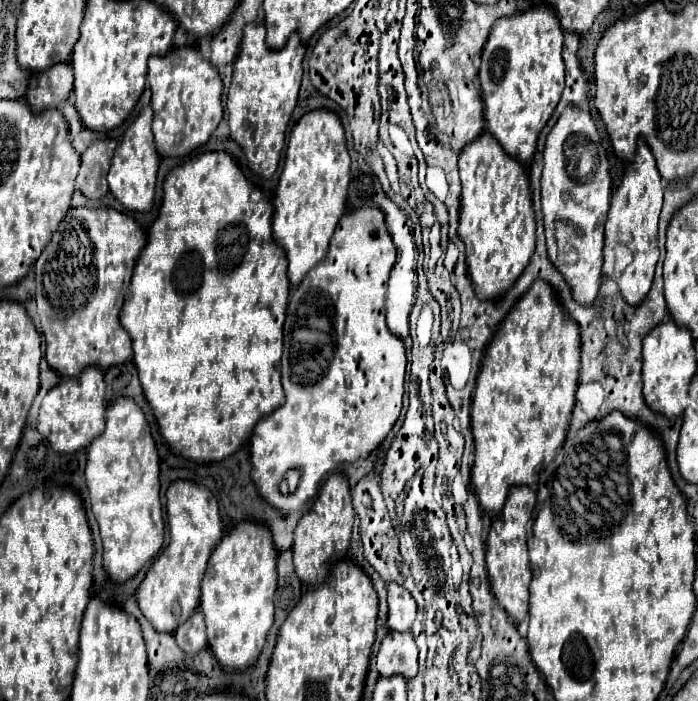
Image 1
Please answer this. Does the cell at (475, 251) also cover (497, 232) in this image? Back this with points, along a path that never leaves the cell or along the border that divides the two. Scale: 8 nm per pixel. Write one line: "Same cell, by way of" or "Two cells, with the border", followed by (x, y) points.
Same cell, by way of (488, 243)

